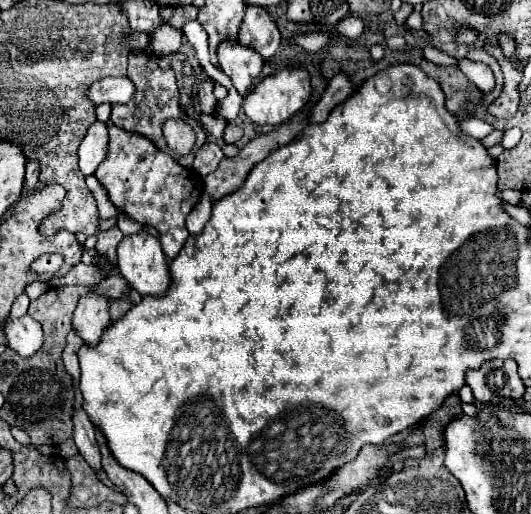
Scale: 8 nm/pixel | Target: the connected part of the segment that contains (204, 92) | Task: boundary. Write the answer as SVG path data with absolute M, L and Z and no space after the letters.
M204 79L198 83L198 101L200 101L200 109L204 113L214 113L216 111L216 97L212 93L212 81Z

